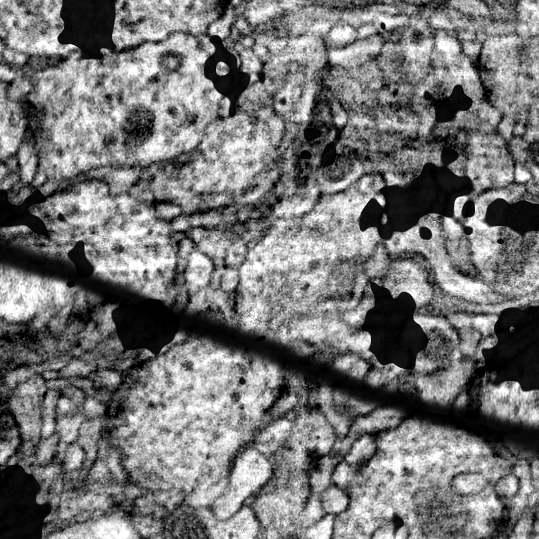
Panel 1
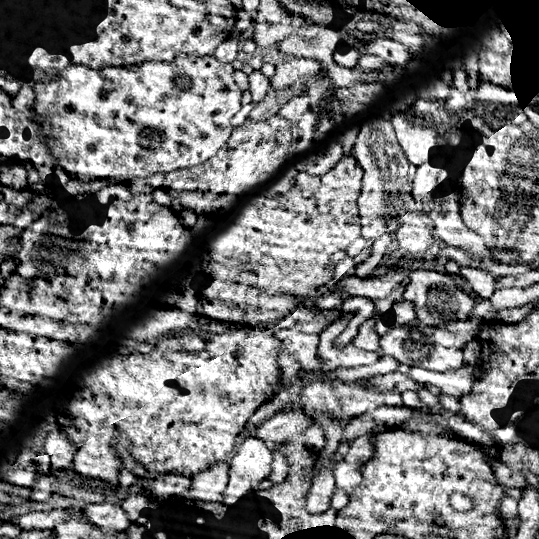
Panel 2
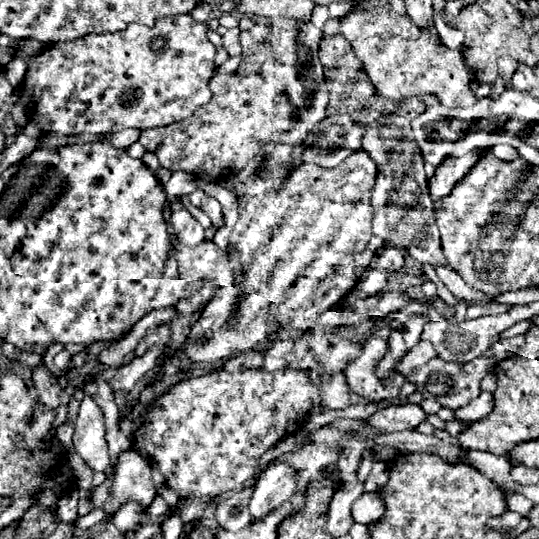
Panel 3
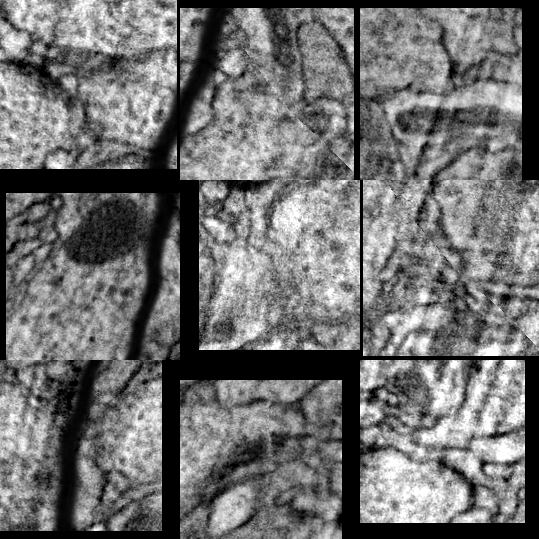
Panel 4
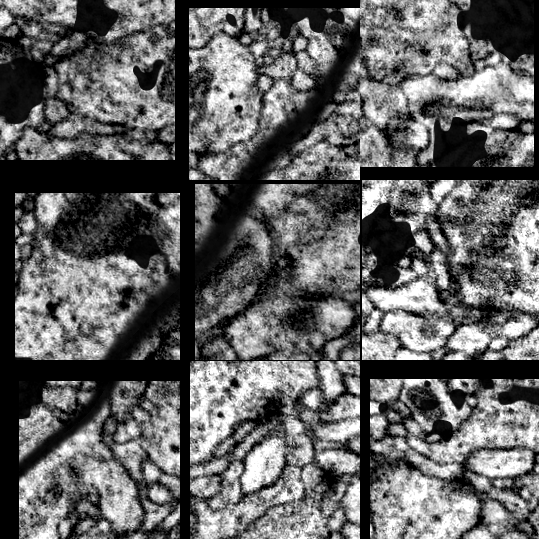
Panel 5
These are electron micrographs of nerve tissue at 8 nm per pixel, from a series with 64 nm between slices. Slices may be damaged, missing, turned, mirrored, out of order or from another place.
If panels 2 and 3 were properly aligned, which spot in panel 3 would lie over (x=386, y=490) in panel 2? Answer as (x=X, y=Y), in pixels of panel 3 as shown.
(x=400, y=517)

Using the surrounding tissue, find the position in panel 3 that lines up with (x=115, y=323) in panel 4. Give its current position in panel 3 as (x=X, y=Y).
(x=99, y=293)

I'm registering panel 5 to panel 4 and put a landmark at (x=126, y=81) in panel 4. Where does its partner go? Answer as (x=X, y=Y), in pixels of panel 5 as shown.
(x=101, y=60)

